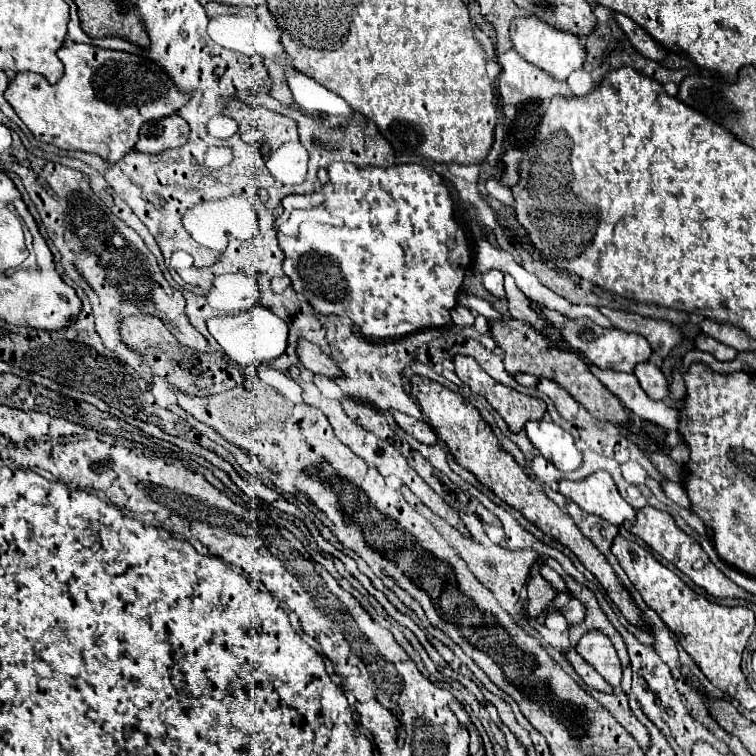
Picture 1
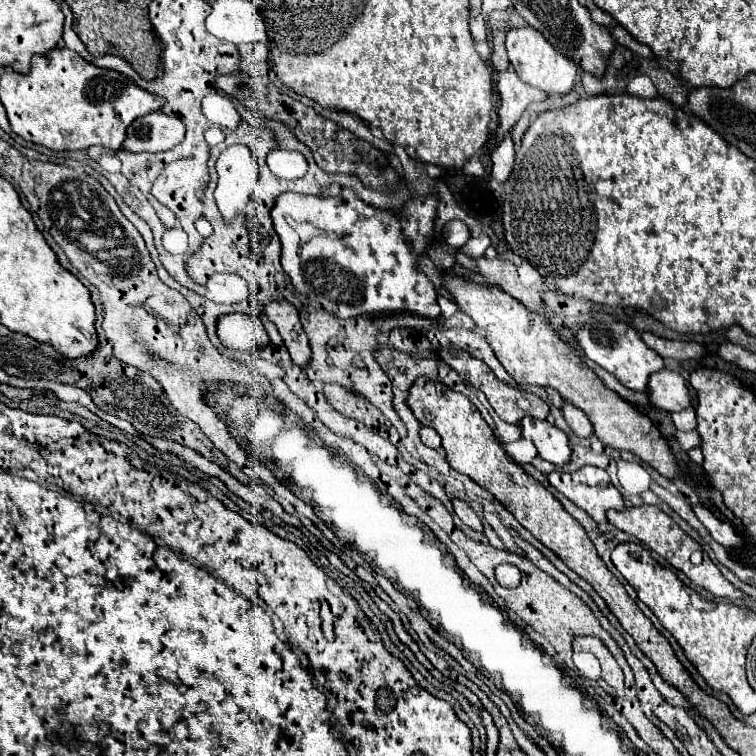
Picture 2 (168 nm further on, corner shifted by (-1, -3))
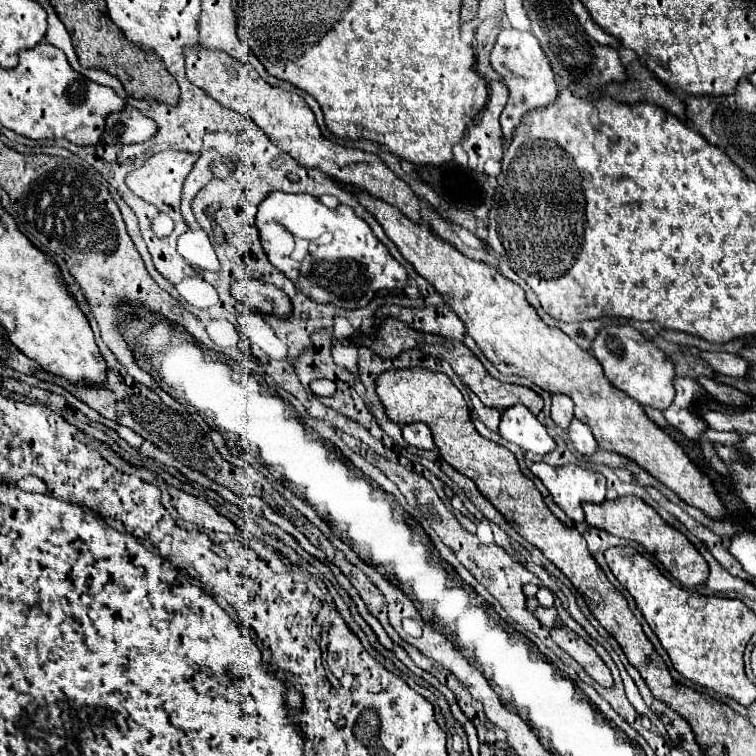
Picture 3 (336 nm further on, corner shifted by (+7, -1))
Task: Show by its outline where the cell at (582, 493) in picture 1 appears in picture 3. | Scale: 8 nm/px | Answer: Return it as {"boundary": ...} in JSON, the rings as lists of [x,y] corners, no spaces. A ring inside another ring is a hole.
{"boundary":[[[535,462],[529,470],[545,484],[553,502],[573,520],[583,522],[583,502],[599,504],[605,500],[605,478],[599,472],[569,464],[553,468],[545,462]]]}

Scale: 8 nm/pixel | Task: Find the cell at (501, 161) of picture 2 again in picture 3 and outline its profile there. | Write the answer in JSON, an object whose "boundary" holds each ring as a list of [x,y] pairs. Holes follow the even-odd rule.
{"boundary":[[[503,30],[489,54],[489,62],[493,66],[493,70],[503,78],[507,90],[509,90],[509,100],[503,108],[501,114],[501,126],[503,126],[503,134],[505,134],[505,144],[511,140],[513,130],[517,128],[517,124],[521,122],[521,118],[541,106],[549,106],[555,102],[557,98],[557,90],[555,90],[555,78],[553,78],[553,70],[549,66],[549,60],[545,58],[539,40],[529,34],[529,32],[519,32],[519,30]]]}

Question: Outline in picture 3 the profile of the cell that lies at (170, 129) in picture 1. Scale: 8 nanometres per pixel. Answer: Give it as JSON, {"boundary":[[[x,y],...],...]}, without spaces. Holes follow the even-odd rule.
{"boundary":[[[125,106],[121,112],[109,114],[105,120],[103,142],[107,144],[135,144],[145,142],[157,132],[157,124],[143,116],[133,106]]]}

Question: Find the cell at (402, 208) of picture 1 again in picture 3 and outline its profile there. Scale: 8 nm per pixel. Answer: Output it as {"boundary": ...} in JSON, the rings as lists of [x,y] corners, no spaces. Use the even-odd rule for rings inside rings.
{"boundary":[[[271,192],[261,204],[257,212],[257,228],[261,246],[269,258],[269,262],[279,268],[293,284],[309,298],[317,302],[333,302],[335,306],[353,310],[367,306],[367,302],[379,290],[403,290],[407,286],[407,272],[405,268],[391,258],[387,248],[375,238],[369,224],[355,216],[349,206],[339,204],[335,210],[323,206],[313,196],[303,194],[285,194],[285,192]]]}

